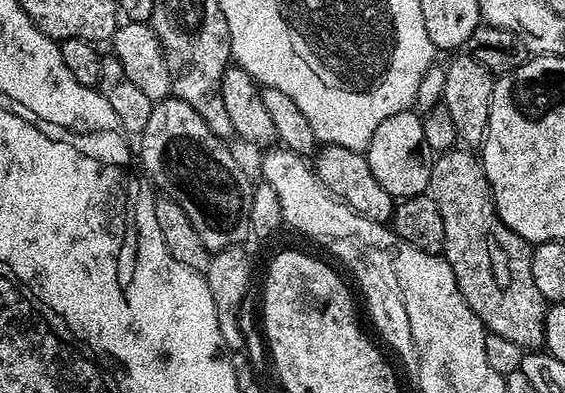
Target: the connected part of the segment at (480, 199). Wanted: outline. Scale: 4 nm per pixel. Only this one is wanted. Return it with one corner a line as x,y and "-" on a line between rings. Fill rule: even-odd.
459,152
444,154
433,165
435,208
438,209
441,223
445,227
445,260
451,265
465,303
477,315
477,319
481,319
484,330
490,336
508,340
524,351
542,350
547,336
549,305
543,300
541,291
537,291
537,283
533,283
532,250
518,235
504,227
503,220
495,211
495,203
491,200
491,184
483,174
482,164
476,158
474,161
469,154

